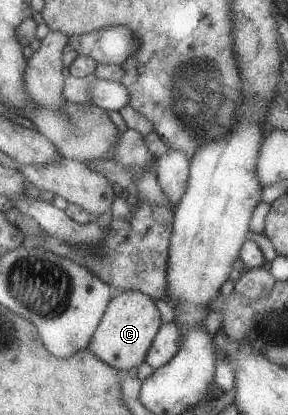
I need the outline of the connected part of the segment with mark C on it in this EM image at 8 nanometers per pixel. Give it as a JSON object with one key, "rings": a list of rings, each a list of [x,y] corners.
{"rings":[[[124,291],[112,299],[98,330],[94,333],[89,349],[118,370],[130,370],[147,362],[154,339],[161,331],[163,316],[157,301],[142,291]]]}

